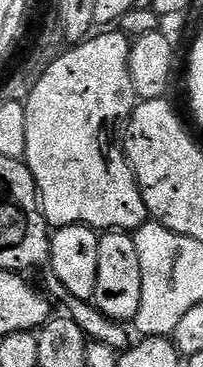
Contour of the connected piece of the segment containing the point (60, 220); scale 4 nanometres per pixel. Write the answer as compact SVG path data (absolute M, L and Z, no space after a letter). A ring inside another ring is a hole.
M105 29L102 35L94 34L92 37L70 46L60 55L43 77L39 77L39 85L31 89L31 97L25 100L25 112L27 113L27 149L23 160L29 172L33 175L33 180L37 186L37 197L41 205L41 213L45 217L50 228L66 227L67 225L83 225L92 227L98 233L106 231L128 231L130 233L138 231L150 218L147 205L143 201L143 193L137 184L137 178L129 168L129 161L125 158L125 148L123 146L122 131L133 116L133 108L137 106L139 100L135 89L131 85L131 73L129 72L129 49L131 46L130 36L124 35L119 29Z

